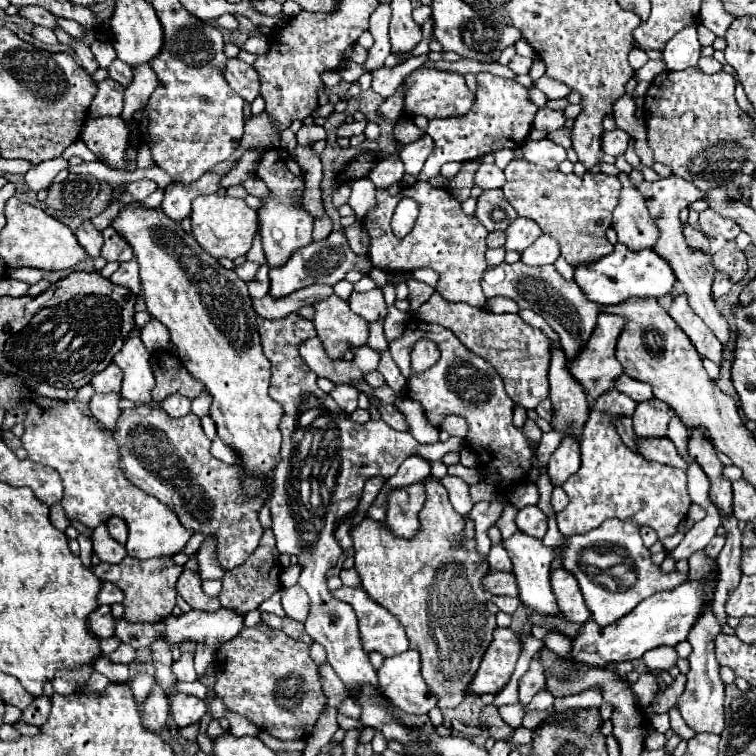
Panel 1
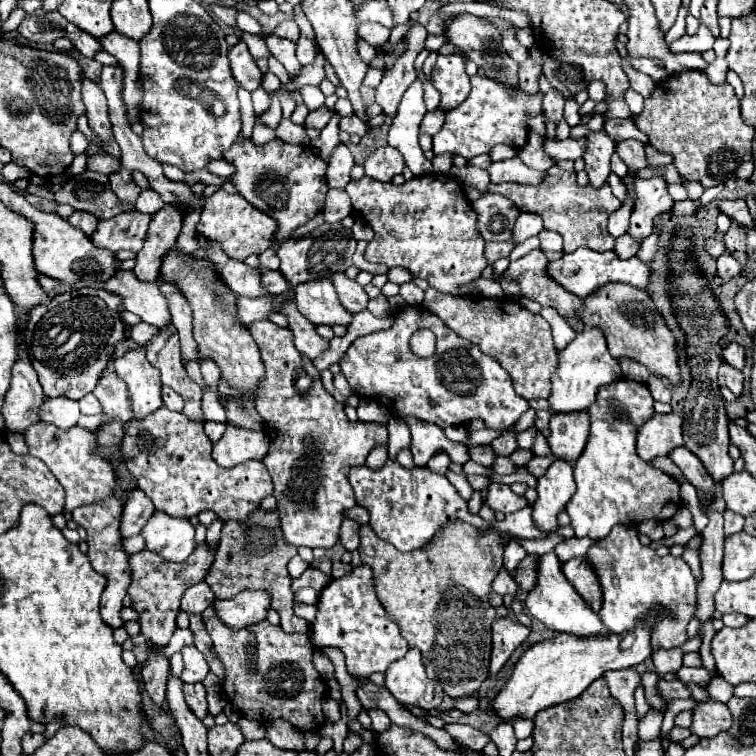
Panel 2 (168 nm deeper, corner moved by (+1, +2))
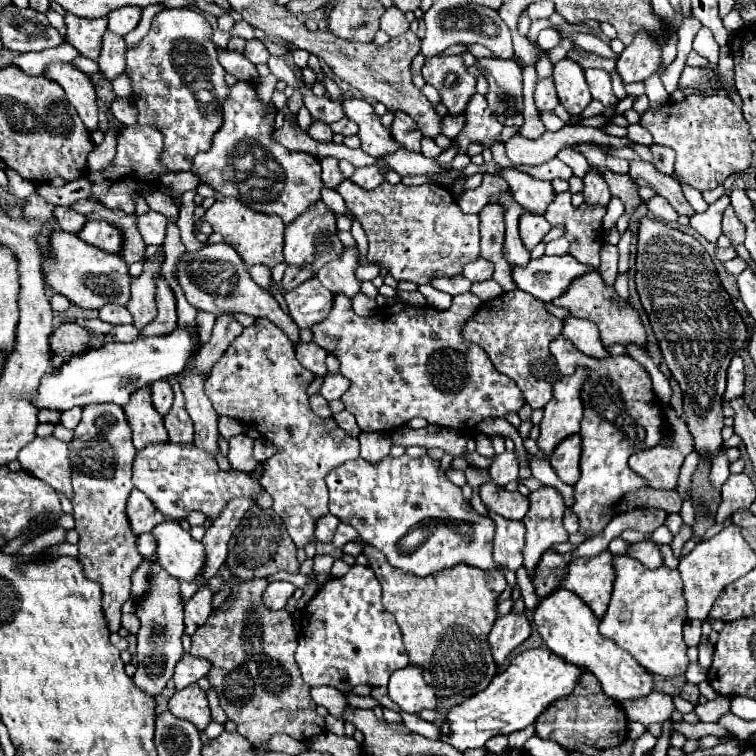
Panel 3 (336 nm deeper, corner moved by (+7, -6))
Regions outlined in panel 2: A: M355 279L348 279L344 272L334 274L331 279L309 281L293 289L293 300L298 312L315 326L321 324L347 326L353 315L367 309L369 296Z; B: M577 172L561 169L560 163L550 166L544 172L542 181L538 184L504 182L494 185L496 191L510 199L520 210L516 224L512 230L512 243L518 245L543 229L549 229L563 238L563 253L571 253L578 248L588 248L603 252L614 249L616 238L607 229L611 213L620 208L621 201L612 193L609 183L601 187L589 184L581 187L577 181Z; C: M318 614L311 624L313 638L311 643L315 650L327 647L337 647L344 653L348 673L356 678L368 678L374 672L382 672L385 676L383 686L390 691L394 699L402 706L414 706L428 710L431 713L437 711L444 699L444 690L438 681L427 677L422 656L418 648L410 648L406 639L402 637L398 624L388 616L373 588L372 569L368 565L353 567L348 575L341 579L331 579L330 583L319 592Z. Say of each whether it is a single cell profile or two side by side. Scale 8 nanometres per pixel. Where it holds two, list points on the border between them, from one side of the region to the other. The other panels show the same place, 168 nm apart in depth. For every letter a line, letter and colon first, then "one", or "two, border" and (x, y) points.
A: two, border (331, 279), (330, 281), (339, 302), (352, 316)
B: two, border (521, 212), (535, 212), (542, 219), (543, 228)
C: two, border (411, 648), (394, 660), (384, 672)

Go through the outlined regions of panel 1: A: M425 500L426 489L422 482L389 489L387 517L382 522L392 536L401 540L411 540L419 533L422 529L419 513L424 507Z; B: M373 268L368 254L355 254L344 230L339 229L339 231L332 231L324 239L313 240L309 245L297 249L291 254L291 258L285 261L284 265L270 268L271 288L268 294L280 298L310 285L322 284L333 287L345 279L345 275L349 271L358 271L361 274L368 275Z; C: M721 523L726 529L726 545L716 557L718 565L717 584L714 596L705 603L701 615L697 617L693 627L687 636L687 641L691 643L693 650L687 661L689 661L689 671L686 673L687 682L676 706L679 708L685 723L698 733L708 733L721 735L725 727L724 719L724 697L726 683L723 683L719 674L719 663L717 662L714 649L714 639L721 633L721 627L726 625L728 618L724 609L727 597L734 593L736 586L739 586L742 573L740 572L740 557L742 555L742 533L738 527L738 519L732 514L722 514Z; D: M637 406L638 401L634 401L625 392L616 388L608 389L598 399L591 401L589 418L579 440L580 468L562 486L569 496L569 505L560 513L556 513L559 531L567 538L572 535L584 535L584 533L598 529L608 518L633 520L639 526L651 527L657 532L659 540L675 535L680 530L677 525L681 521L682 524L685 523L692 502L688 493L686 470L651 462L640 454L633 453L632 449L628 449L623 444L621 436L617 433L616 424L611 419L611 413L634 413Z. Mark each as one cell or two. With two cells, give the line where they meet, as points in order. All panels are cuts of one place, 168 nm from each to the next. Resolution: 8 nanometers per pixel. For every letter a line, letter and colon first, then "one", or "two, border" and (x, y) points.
A: one
B: one
C: two, border (713, 597), (711, 608), (721, 626)
D: one

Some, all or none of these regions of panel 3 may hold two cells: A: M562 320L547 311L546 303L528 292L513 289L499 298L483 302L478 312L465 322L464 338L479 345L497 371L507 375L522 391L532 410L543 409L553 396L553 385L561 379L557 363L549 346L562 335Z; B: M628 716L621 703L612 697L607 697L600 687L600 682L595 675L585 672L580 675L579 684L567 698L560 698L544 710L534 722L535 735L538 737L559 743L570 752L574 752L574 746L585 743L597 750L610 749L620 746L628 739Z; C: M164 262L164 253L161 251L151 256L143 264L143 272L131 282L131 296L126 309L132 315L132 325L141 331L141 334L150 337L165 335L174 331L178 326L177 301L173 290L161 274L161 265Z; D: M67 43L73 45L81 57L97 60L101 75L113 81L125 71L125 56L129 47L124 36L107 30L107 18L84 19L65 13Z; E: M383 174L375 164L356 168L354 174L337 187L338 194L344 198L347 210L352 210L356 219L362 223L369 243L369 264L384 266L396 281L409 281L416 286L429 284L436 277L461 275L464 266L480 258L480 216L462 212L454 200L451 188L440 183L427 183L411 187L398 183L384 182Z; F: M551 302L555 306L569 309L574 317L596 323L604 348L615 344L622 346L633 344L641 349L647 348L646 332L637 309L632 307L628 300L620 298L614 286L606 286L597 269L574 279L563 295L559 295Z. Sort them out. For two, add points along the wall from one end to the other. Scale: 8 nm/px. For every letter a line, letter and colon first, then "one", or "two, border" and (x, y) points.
A: one
B: one
C: two, border (160, 272), (154, 277), (156, 314), (141, 331)
D: two, border (106, 29), (103, 32), (97, 59)
E: two, border (349, 180), (368, 189), (378, 186), (383, 182)
F: one

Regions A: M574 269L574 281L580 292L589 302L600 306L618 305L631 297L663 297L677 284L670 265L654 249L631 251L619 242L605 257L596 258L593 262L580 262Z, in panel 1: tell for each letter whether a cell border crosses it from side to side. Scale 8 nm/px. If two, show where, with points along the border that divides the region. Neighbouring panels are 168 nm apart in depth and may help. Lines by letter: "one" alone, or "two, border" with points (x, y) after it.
A: one

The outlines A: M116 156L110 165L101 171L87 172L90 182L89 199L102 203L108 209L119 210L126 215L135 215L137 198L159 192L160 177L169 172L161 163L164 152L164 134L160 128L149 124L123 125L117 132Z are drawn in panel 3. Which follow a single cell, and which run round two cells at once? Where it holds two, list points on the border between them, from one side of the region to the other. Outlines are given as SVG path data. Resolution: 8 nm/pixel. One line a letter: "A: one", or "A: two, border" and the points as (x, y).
A: one

